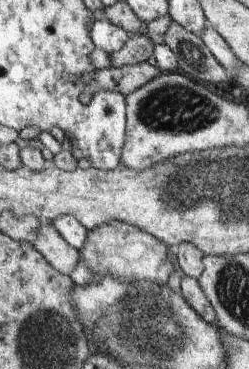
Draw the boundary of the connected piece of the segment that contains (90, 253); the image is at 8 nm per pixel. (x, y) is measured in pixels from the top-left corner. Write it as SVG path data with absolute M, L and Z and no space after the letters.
M112 220L108 224L94 228L87 233L86 241L80 249L81 258L90 268L93 275L110 276L113 274L127 284L149 281L154 284L166 285L168 277L174 271L170 247L153 234L126 222Z

